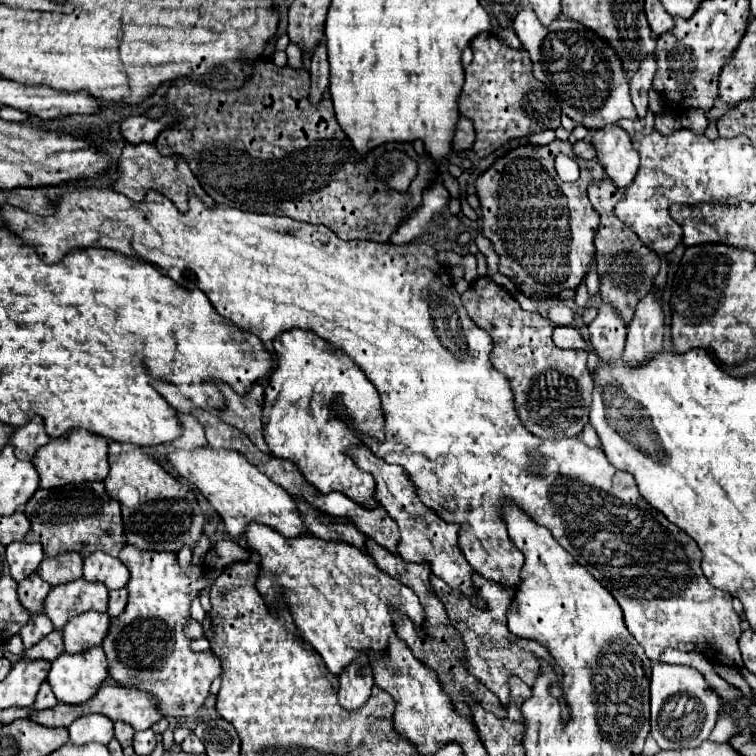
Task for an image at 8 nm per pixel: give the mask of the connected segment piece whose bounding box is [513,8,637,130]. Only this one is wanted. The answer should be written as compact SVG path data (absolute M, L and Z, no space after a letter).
M525 8L515 16L513 30L531 56L535 78L557 96L563 114L567 114L575 124L595 130L615 124L621 118L637 120L627 72L607 40L567 18L555 18L549 26L543 26L531 8Z

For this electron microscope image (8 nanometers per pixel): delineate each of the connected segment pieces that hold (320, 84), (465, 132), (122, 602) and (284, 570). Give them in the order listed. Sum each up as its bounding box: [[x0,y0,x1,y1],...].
[[309,42,329,104],[453,116,475,152],[109,588,127,616],[245,522,423,674]]

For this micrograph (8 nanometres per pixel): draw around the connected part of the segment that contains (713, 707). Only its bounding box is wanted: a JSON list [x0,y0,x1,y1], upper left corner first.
[651,662,719,748]

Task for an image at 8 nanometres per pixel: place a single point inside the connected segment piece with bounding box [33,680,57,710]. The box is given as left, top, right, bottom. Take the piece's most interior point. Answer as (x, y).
(45, 699)

